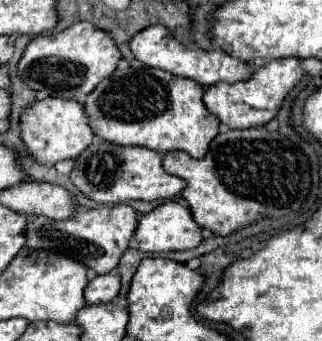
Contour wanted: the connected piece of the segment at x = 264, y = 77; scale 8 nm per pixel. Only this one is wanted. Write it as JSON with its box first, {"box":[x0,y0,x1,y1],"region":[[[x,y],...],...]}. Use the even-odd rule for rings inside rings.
{"box":[205,58,305,128],"region":[[[279,58],[279,60],[269,60],[263,68],[255,70],[255,74],[237,84],[215,84],[205,90],[205,106],[209,108],[211,114],[215,114],[223,126],[227,128],[255,128],[255,126],[265,126],[271,122],[277,112],[283,106],[285,96],[301,82],[305,76],[301,68],[299,58]]]}

